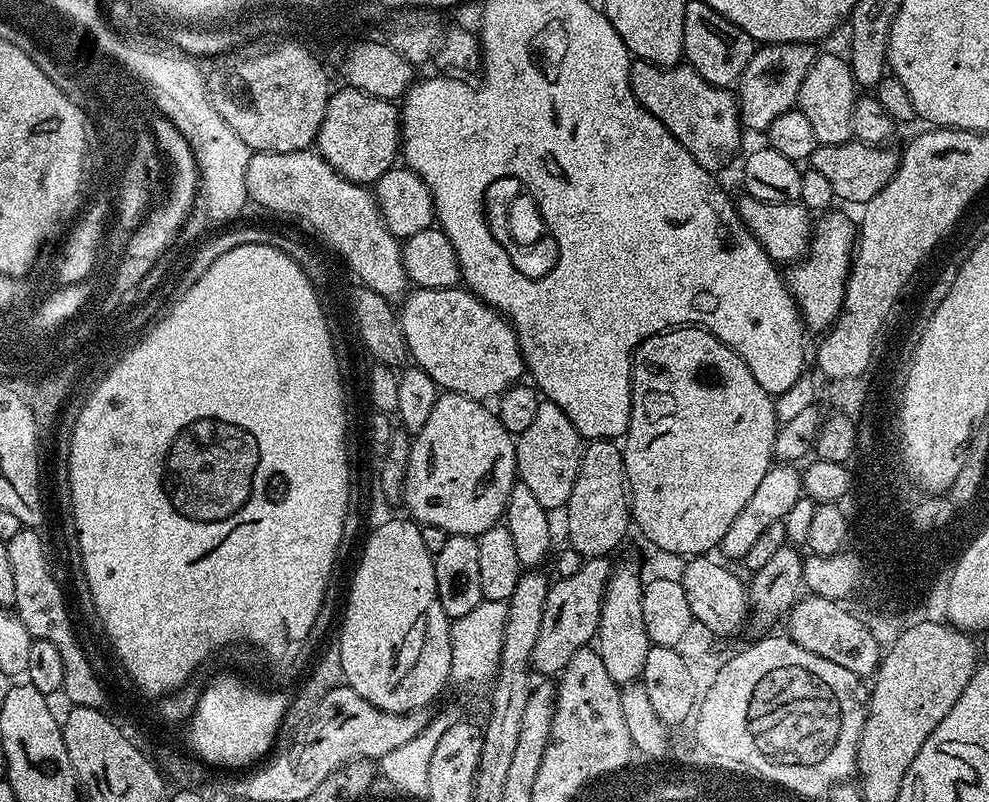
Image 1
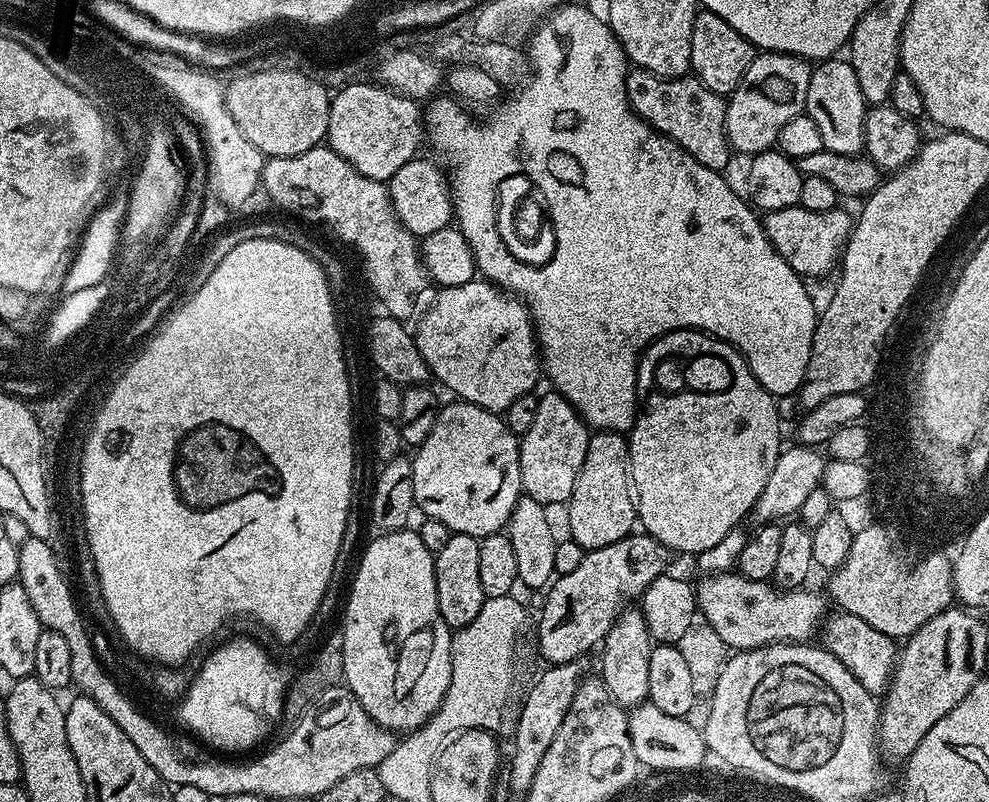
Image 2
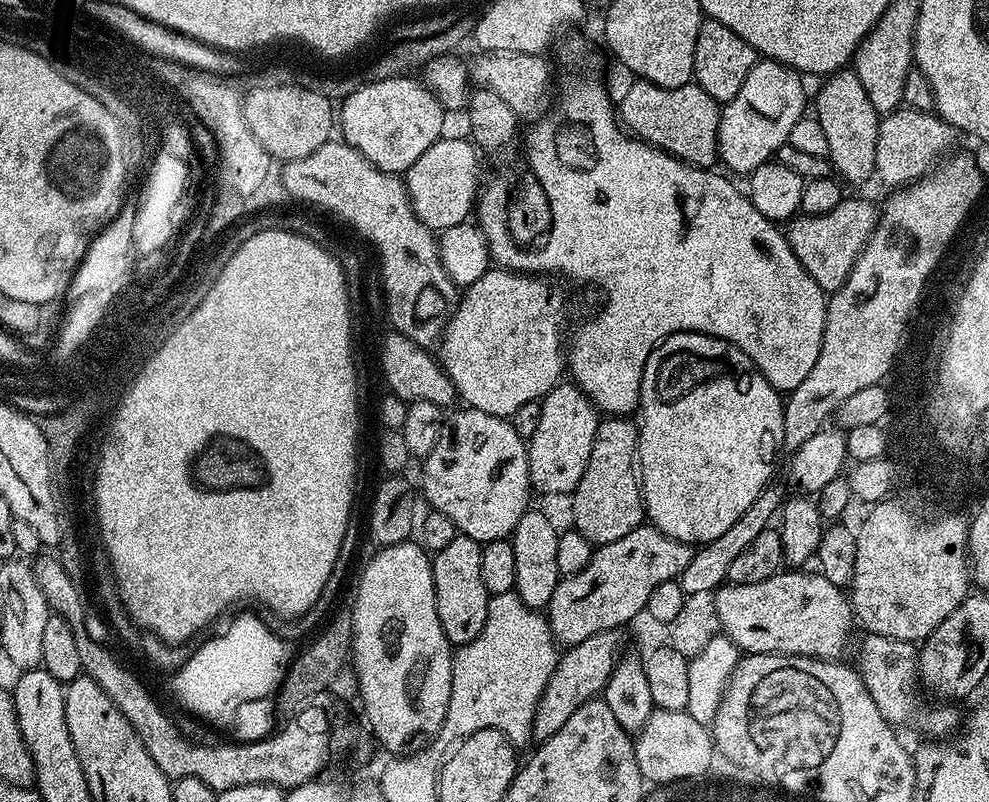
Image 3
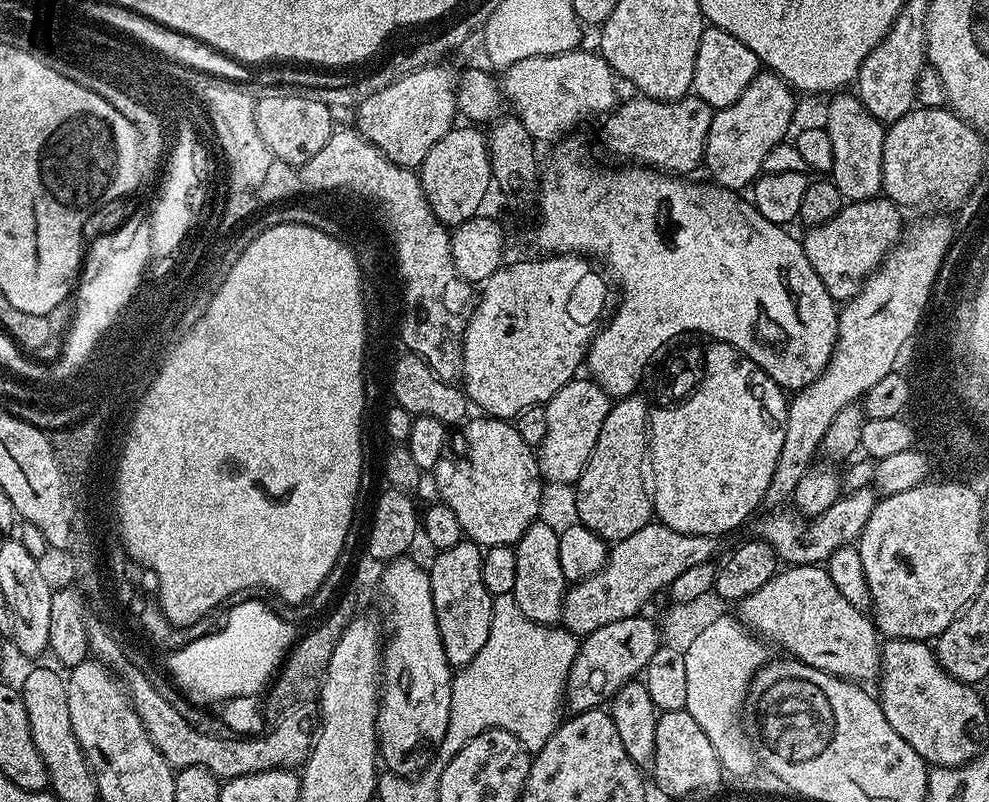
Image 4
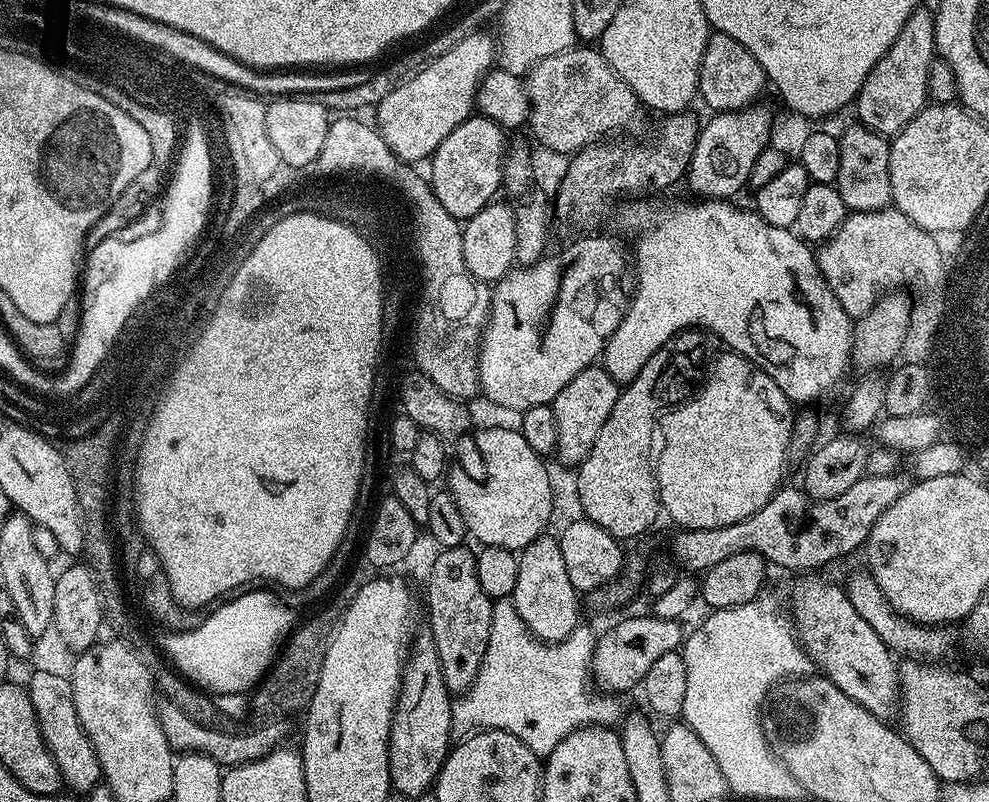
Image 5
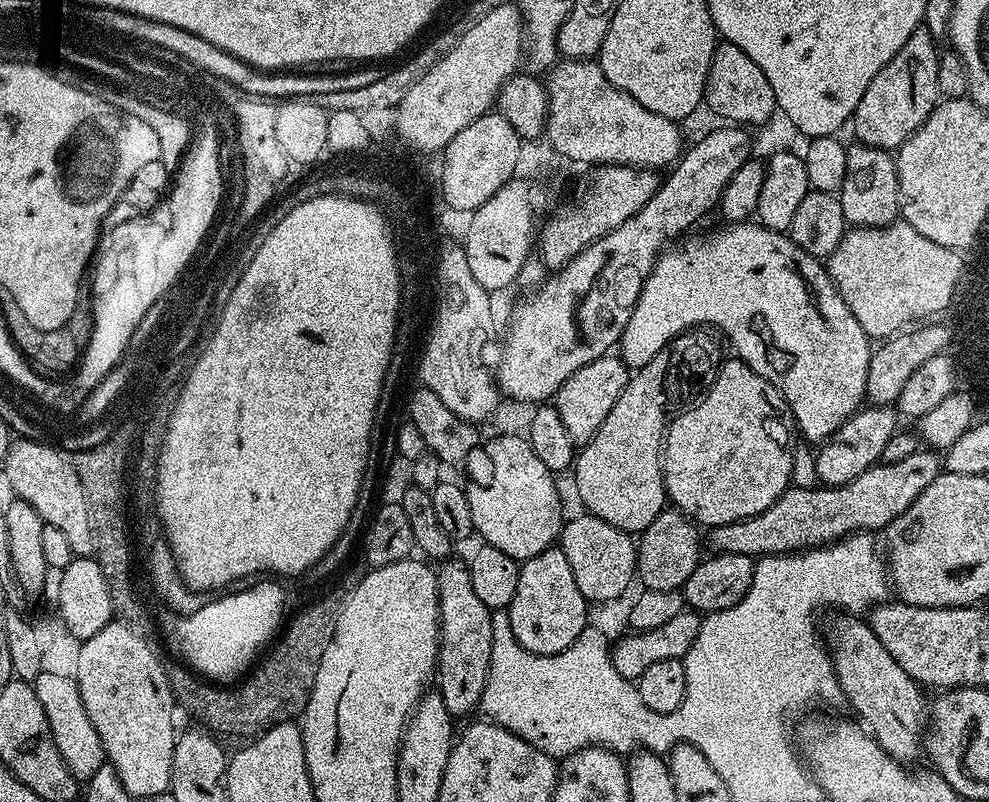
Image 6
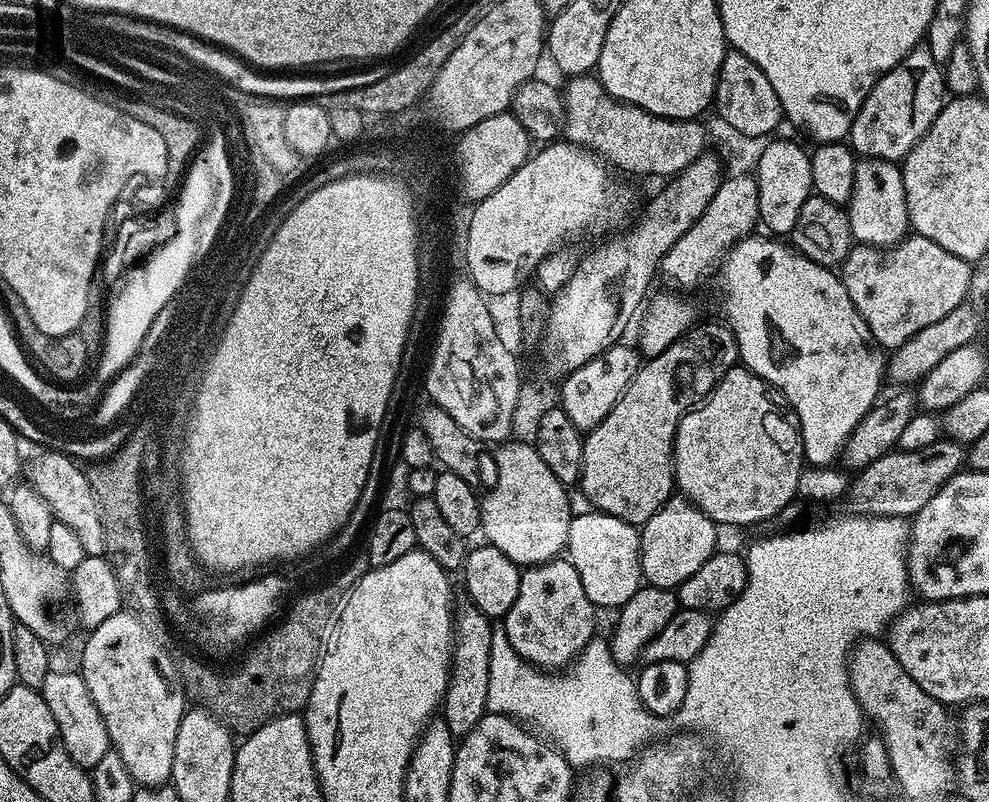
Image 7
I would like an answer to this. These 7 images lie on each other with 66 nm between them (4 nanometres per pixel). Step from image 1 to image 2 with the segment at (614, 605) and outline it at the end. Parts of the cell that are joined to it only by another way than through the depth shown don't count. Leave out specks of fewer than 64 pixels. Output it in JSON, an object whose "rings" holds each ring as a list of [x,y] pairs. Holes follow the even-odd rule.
{"rings":[[[628,606],[606,634],[602,645],[604,653],[600,656],[599,679],[604,681],[604,688],[626,710],[637,708],[648,700],[650,690],[650,654],[654,641],[646,626],[646,618],[639,607]]]}

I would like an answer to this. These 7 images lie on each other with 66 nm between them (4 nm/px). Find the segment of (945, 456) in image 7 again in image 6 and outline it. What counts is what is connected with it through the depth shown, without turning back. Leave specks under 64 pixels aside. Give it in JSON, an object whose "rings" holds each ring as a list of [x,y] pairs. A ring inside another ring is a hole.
{"rings":[[[919,450],[902,462],[878,462],[858,474],[854,482],[846,482],[837,488],[789,486],[774,502],[774,506],[762,510],[762,514],[711,529],[707,533],[706,544],[712,547],[713,553],[746,554],[759,558],[823,548],[857,532],[872,534],[875,528],[887,529],[888,524],[902,515],[941,471],[942,460],[935,451]]]}

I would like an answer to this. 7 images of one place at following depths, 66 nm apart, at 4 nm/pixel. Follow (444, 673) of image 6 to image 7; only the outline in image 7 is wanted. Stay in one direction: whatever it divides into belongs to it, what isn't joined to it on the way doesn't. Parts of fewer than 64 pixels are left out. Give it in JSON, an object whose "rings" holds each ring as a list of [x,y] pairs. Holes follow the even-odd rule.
{"rings":[[[470,602],[457,603],[454,608],[454,643],[452,646],[452,673],[444,695],[442,718],[453,738],[462,738],[478,726],[488,712],[490,690],[490,646],[493,621],[478,606]]]}

